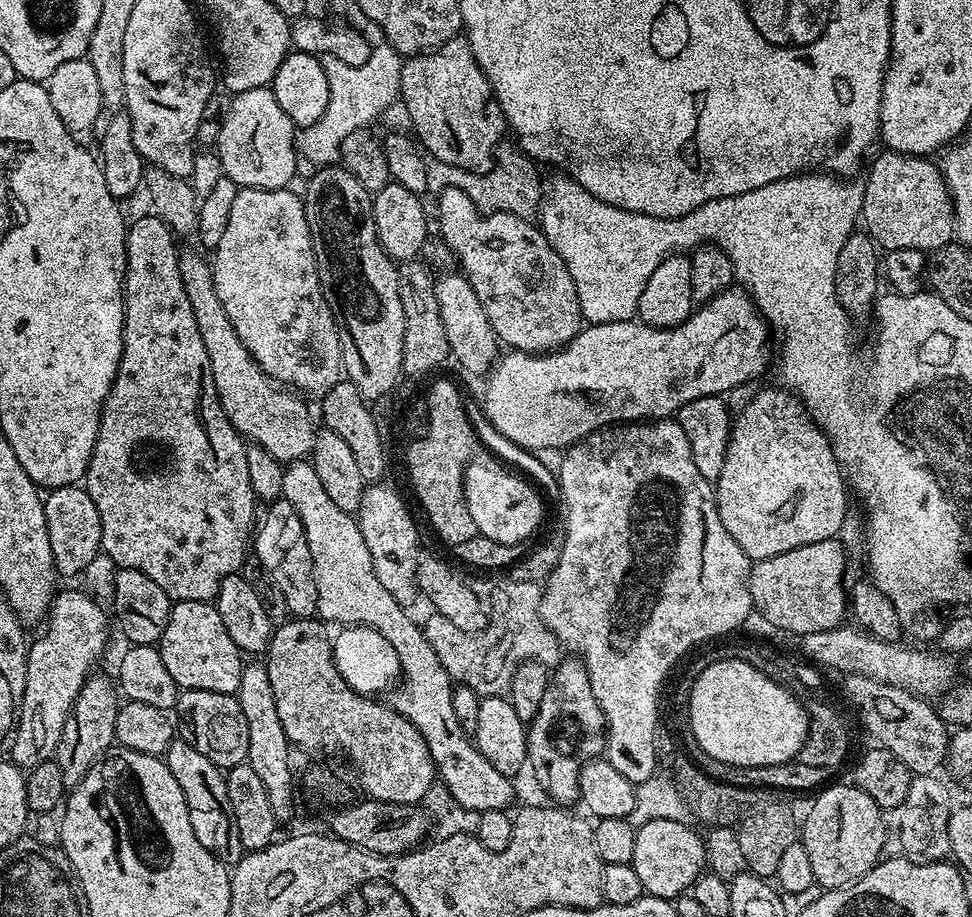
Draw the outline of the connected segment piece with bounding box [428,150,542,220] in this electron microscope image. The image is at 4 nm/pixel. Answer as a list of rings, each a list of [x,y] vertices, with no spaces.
[[[513,150],[504,161],[501,159],[485,176],[467,172],[461,168],[451,168],[441,160],[432,160],[428,165],[428,175],[440,183],[440,186],[462,190],[474,202],[481,212],[513,212],[518,218],[532,220],[540,209],[542,180],[536,174],[537,165],[532,157],[525,156],[519,150]]]

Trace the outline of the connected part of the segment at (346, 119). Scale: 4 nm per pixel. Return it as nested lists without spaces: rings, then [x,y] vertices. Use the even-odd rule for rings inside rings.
[[[389,42],[373,46],[364,66],[351,66],[326,54],[319,57],[329,87],[329,101],[324,114],[310,124],[316,132],[340,132],[340,140],[344,142],[347,135],[365,129],[372,120],[379,119],[387,106],[399,99],[404,60]]]

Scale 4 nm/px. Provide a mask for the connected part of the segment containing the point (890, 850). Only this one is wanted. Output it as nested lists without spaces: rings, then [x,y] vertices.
[[[936,774],[913,775],[910,791],[903,802],[885,811],[883,844],[885,859],[937,863],[951,855],[948,826],[952,802],[949,788],[938,777]]]

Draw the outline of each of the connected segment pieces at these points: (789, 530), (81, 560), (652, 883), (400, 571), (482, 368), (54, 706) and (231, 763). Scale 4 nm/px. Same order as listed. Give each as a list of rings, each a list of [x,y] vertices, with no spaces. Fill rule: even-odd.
[[[775,387],[762,389],[745,402],[740,413],[735,413],[726,462],[722,462],[722,474],[714,481],[718,518],[753,562],[786,554],[798,546],[810,546],[810,542],[839,537],[843,519],[850,511],[850,492],[826,434],[791,392]]]
[[[83,486],[54,488],[44,496],[44,509],[46,530],[50,534],[52,565],[61,577],[79,577],[95,556],[102,552],[102,522],[98,518],[98,506],[94,506],[94,498],[90,498]]]
[[[655,820],[637,827],[631,864],[647,895],[675,901],[677,896],[685,895],[705,871],[705,837],[686,825],[684,820]]]
[[[376,482],[365,487],[361,494],[361,504],[358,511],[358,523],[362,530],[362,538],[366,540],[366,550],[370,552],[372,569],[378,574],[378,582],[382,582],[383,588],[394,597],[406,610],[411,609],[411,604],[418,600],[418,589],[416,586],[416,571],[422,559],[420,552],[420,536],[416,533],[416,524],[404,505],[404,500],[392,488],[387,488],[387,483]]]
[[[452,270],[436,280],[436,297],[438,310],[442,314],[442,326],[446,330],[446,342],[449,353],[468,372],[487,373],[498,359],[498,341],[490,326],[490,318],[486,318],[486,310],[482,302],[478,302],[478,294],[474,294],[474,286],[470,286],[467,276]]]
[[[84,590],[57,591],[53,595],[48,615],[39,629],[40,637],[31,641],[28,649],[26,686],[12,733],[10,759],[21,770],[31,770],[42,761],[55,757],[62,726],[72,712],[72,704],[76,701],[80,686],[93,671],[92,664],[101,663],[107,646],[110,616],[104,613],[103,606],[99,599]]]
[[[183,689],[176,698],[174,724],[178,729],[179,739],[194,746],[198,754],[210,758],[216,768],[227,770],[245,763],[248,759],[250,733],[246,726],[246,714],[242,714],[242,706],[238,706],[233,694],[214,694],[214,690]]]

